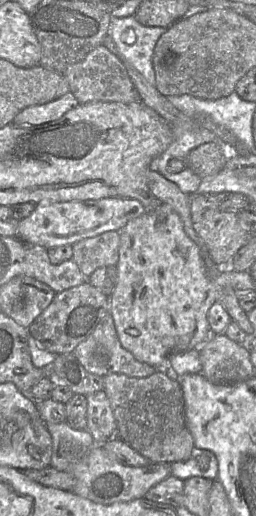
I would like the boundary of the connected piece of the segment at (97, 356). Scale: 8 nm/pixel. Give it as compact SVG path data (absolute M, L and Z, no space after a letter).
M109 312L100 319L92 334L79 343L72 353L86 371L101 377L117 373L144 378L157 371L155 367L136 360L122 347Z

